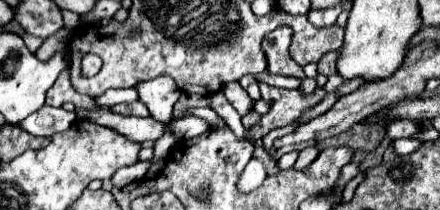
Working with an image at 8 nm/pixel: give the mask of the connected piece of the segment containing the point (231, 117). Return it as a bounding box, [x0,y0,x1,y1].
[211,91,245,139]

